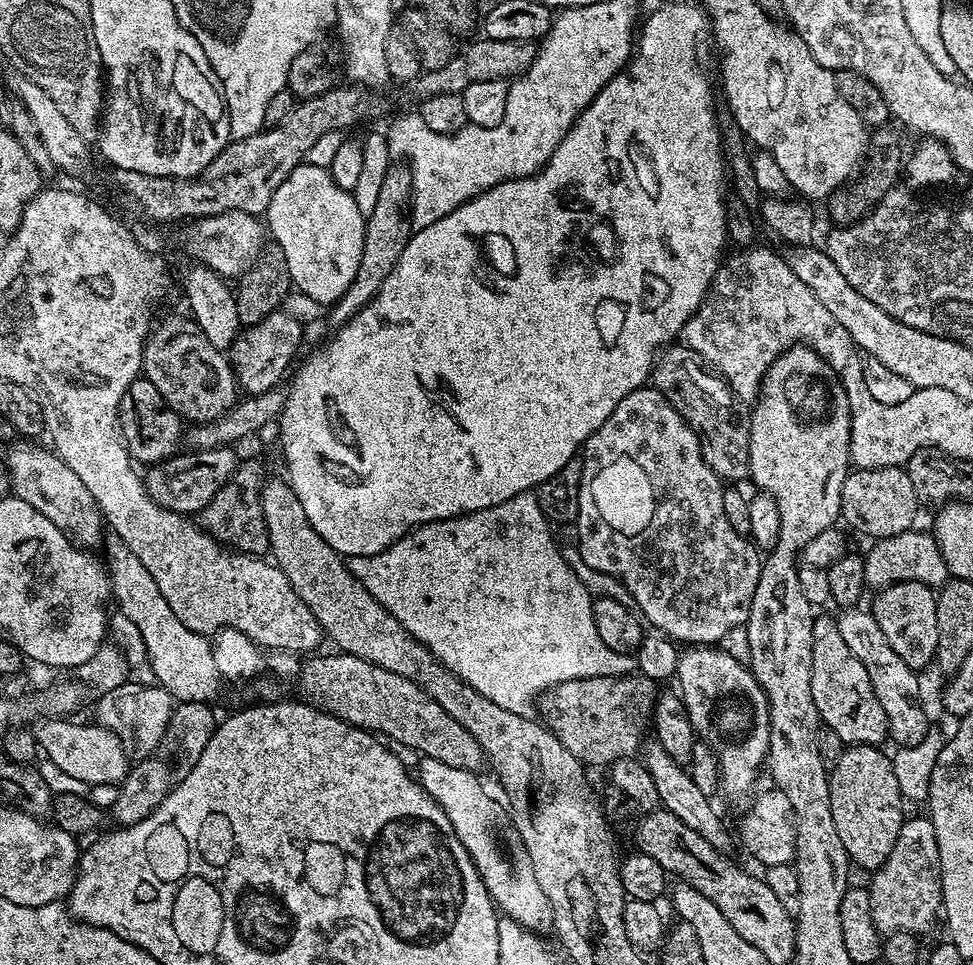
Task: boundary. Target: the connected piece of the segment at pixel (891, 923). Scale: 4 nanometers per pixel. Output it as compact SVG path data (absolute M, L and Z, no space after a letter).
M921 814L921 816L916 816L913 818L905 819L902 830L898 830L898 838L894 842L894 850L890 850L890 858L886 858L884 865L879 868L876 872L871 873L870 887L868 888L868 893L870 894L870 902L872 903L872 913L874 914L874 922L876 923L876 928L880 931L881 937L887 938L898 934L899 932L915 932L917 934L925 934L932 928L932 923L935 922L936 916L941 915L942 912L942 901L944 898L944 891L942 890L942 882L938 879L940 875L940 855L938 854L938 834L934 834L934 826L932 825L931 819L927 815Z

